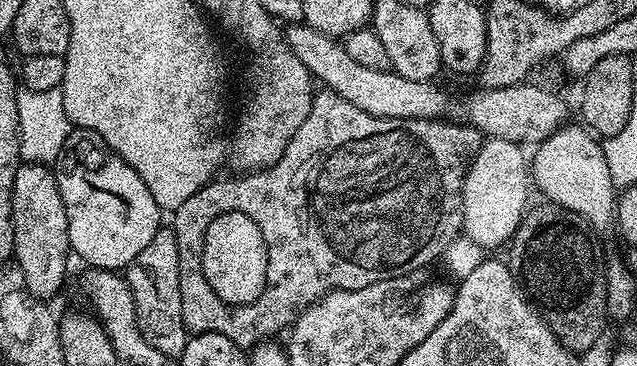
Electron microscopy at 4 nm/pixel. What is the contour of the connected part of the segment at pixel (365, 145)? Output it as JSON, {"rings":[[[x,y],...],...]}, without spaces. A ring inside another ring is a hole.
{"rings":[[[325,88],[319,89],[314,95],[312,112],[308,116],[308,120],[304,120],[304,124],[300,124],[296,136],[292,136],[288,148],[284,148],[284,152],[276,164],[272,164],[266,170],[256,170],[243,173],[241,176],[234,176],[238,178],[219,177],[204,188],[200,188],[200,192],[196,192],[196,196],[188,196],[188,200],[184,200],[184,204],[180,204],[180,208],[173,210],[172,229],[176,236],[176,249],[180,252],[180,264],[178,265],[180,268],[180,304],[184,308],[184,324],[187,331],[191,335],[219,334],[220,336],[228,336],[228,340],[232,340],[232,344],[243,348],[253,348],[278,336],[274,334],[280,333],[281,330],[282,333],[289,331],[294,321],[310,307],[311,303],[319,302],[325,294],[331,294],[333,290],[359,290],[360,288],[368,288],[377,282],[399,280],[398,278],[404,277],[405,274],[410,274],[413,270],[428,265],[433,258],[441,259],[450,242],[463,233],[462,182],[466,179],[466,168],[470,165],[471,158],[478,153],[484,141],[483,134],[474,126],[452,121],[454,120],[439,120],[437,118],[429,118],[429,120],[377,118],[360,108],[356,108],[356,104],[348,104],[348,100],[344,100],[339,94],[334,94]],[[233,210],[245,210],[249,218],[260,220],[262,235],[268,248],[266,287],[260,297],[247,306],[230,306],[224,300],[220,300],[220,296],[216,296],[216,292],[212,292],[212,284],[208,284],[208,280],[204,280],[204,272],[202,271],[204,236],[208,232],[208,224],[212,224],[212,220],[216,216],[227,214]]]}

